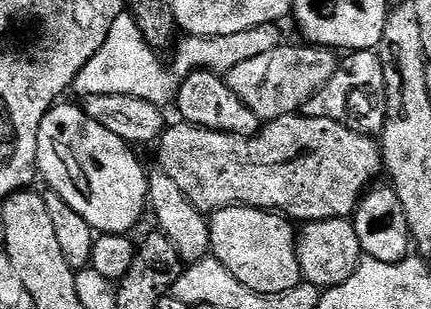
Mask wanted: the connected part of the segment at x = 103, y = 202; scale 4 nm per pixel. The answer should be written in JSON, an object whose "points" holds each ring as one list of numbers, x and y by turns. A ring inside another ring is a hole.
{"points":[[58,104,52,106,50,110,43,116,43,124,39,128,39,148,37,149,37,168,40,177,45,177,45,182,49,185,48,189,59,195,63,200,67,200,67,204,71,204,71,208,75,208,75,212,79,212,79,216,83,216,83,220,87,220,87,224,91,224,94,231,103,234,129,234,132,231,132,226,140,220,141,217,146,217,147,203,149,200,149,180,147,177,147,170,141,167,139,159,133,155,135,152,134,147,129,143,124,142,115,133,109,132,107,128,99,123,96,123,91,116,85,114,84,109,80,105,77,106,64,106,65,104]]}

